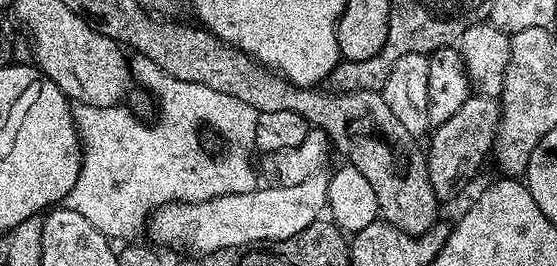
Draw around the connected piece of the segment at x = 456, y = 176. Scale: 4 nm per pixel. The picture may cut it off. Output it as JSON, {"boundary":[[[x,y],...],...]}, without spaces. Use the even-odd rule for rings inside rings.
{"boundary":[[[476,93],[470,94],[470,97],[467,101],[463,101],[462,107],[458,109],[453,116],[448,119],[448,121],[443,121],[443,125],[439,125],[438,127],[432,128],[431,136],[433,135],[433,140],[430,141],[429,147],[427,143],[427,158],[429,160],[429,176],[431,177],[431,189],[437,194],[438,200],[445,201],[445,199],[453,199],[457,194],[460,193],[461,190],[464,189],[465,186],[468,185],[469,182],[472,181],[473,178],[477,175],[477,170],[480,169],[481,166],[485,163],[485,158],[489,159],[491,152],[494,150],[494,143],[496,141],[496,133],[499,129],[500,125],[500,117],[501,117],[501,105],[497,99],[492,99],[491,97],[487,97],[486,95],[478,95]]]}

